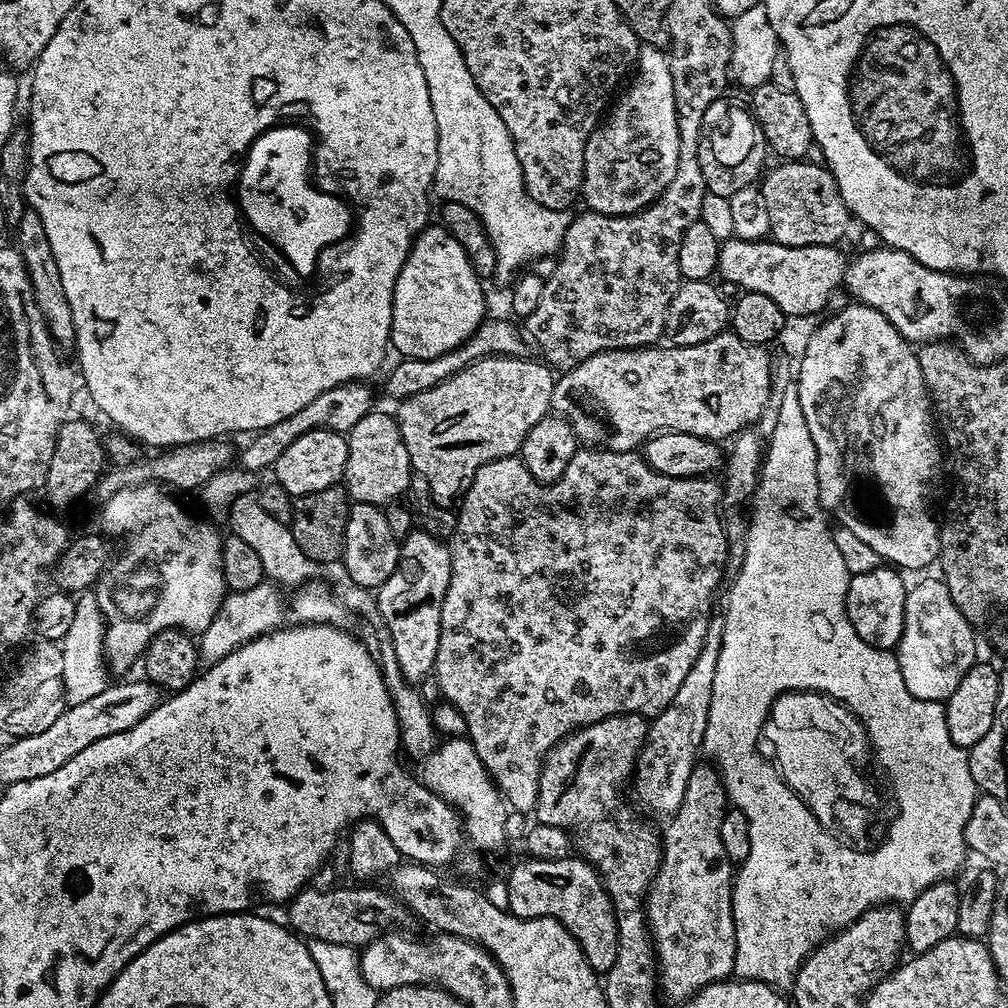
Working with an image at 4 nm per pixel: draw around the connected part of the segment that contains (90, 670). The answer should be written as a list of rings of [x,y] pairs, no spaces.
[[[95,591],[81,592],[75,597],[74,620],[64,638],[59,641],[62,654],[62,682],[68,704],[87,702],[94,694],[102,694],[110,683],[110,673],[104,659],[104,615],[96,601]]]

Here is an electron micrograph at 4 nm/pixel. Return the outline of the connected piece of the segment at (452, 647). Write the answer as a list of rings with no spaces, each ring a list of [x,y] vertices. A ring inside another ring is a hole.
[[[607,446],[577,447],[570,466],[552,484],[538,483],[519,455],[486,462],[474,474],[459,501],[460,512],[455,513],[455,528],[450,537],[452,569],[450,586],[446,586],[446,598],[442,602],[434,681],[444,695],[441,697],[462,714],[468,727],[467,739],[471,740],[482,766],[513,813],[535,813],[540,769],[555,744],[607,716],[633,712],[655,718],[670,706],[674,694],[678,694],[678,688],[702,650],[707,624],[714,616],[712,599],[720,579],[726,576],[728,542],[720,514],[721,493],[721,485],[717,481],[715,484],[712,478],[667,476],[654,471],[643,455],[635,451],[611,452]]]

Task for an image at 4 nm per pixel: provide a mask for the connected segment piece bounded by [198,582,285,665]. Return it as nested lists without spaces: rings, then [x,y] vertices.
[[[271,582],[254,586],[254,590],[233,592],[225,595],[218,614],[198,636],[198,656],[205,665],[217,664],[226,654],[238,646],[250,642],[256,636],[274,632],[285,623],[284,600],[280,597],[281,589]]]

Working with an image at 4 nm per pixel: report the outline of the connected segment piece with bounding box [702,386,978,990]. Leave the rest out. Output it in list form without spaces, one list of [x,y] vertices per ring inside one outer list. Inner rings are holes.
[[[791,386],[785,390],[783,401],[778,406],[778,424],[772,436],[766,440],[766,455],[760,470],[760,483],[754,489],[754,503],[751,505],[751,508],[753,508],[752,512],[750,511],[748,539],[745,542],[745,558],[740,571],[735,573],[733,580],[736,581],[733,582],[732,589],[728,592],[728,605],[722,611],[725,633],[722,634],[721,654],[718,656],[717,669],[714,675],[710,714],[708,715],[708,725],[706,726],[702,749],[703,755],[715,765],[719,774],[726,774],[726,770],[728,770],[734,786],[724,786],[724,790],[728,793],[729,801],[738,810],[742,810],[742,814],[746,814],[746,820],[750,822],[750,858],[746,858],[746,862],[739,865],[738,875],[735,877],[732,889],[732,917],[734,918],[734,934],[736,935],[736,957],[732,970],[739,979],[761,980],[764,984],[770,984],[777,990],[784,990],[787,984],[789,987],[795,981],[796,971],[800,969],[800,965],[804,963],[808,953],[829,934],[835,934],[840,929],[847,928],[859,916],[866,914],[872,908],[895,904],[907,906],[930,885],[937,884],[939,880],[952,878],[952,875],[964,864],[964,856],[966,857],[964,831],[966,830],[966,822],[974,810],[974,802],[978,795],[976,783],[970,774],[968,752],[956,745],[950,738],[950,730],[946,726],[944,704],[938,700],[914,698],[914,694],[910,694],[910,690],[906,690],[906,682],[902,678],[902,670],[895,655],[891,651],[875,648],[866,642],[862,642],[862,638],[858,638],[854,626],[850,626],[848,616],[844,613],[846,610],[844,599],[848,593],[850,577],[846,570],[846,562],[842,562],[842,554],[838,554],[838,546],[834,546],[830,523],[828,524],[829,517],[826,515],[824,505],[820,502],[818,474],[816,473],[817,459],[814,438],[810,438],[810,426],[806,426],[806,414],[802,414],[802,402],[798,402],[798,390]],[[792,686],[806,686],[808,694],[816,696],[816,698],[818,698],[818,694],[828,694],[836,700],[842,700],[842,702],[846,700],[846,704],[852,704],[854,710],[858,710],[860,716],[870,726],[870,730],[874,734],[874,742],[880,750],[880,760],[892,776],[892,784],[894,784],[894,790],[896,790],[896,796],[898,796],[898,802],[900,802],[900,822],[896,822],[892,826],[888,842],[876,854],[860,854],[860,852],[852,850],[850,846],[836,848],[836,842],[832,838],[828,838],[824,832],[820,832],[818,824],[812,820],[812,816],[806,814],[802,804],[788,790],[784,790],[782,784],[776,778],[766,778],[766,768],[762,772],[760,760],[754,758],[754,756],[750,758],[750,748],[754,744],[758,726],[764,718],[764,712],[766,712],[772,696],[776,692],[780,692],[782,688],[792,688]],[[734,762],[736,762],[738,770],[730,768],[730,766],[734,766]]]

